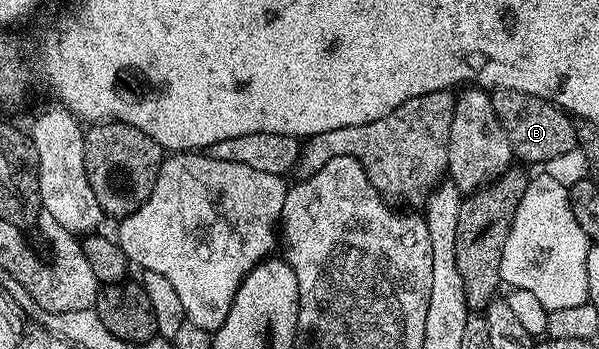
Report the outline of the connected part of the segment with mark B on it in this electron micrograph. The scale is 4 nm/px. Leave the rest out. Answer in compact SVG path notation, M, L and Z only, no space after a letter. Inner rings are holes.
M513 89L491 90L494 113L506 131L506 139L510 139L512 152L524 161L546 161L577 148L577 122L569 114L550 103L546 99L538 99L538 95Z

